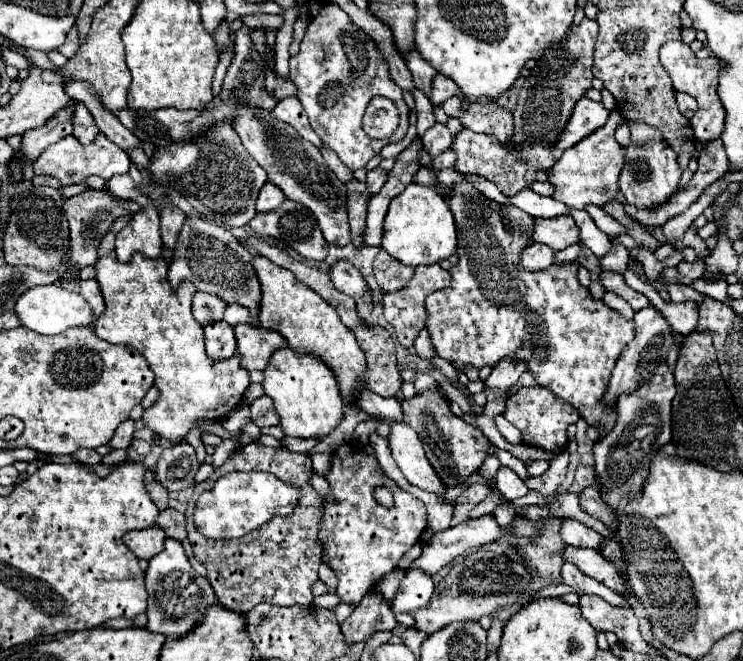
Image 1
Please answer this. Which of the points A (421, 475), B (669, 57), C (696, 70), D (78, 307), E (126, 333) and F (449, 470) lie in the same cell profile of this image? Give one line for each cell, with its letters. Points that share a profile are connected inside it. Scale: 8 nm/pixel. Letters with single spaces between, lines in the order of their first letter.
A
B C
D
E
F

